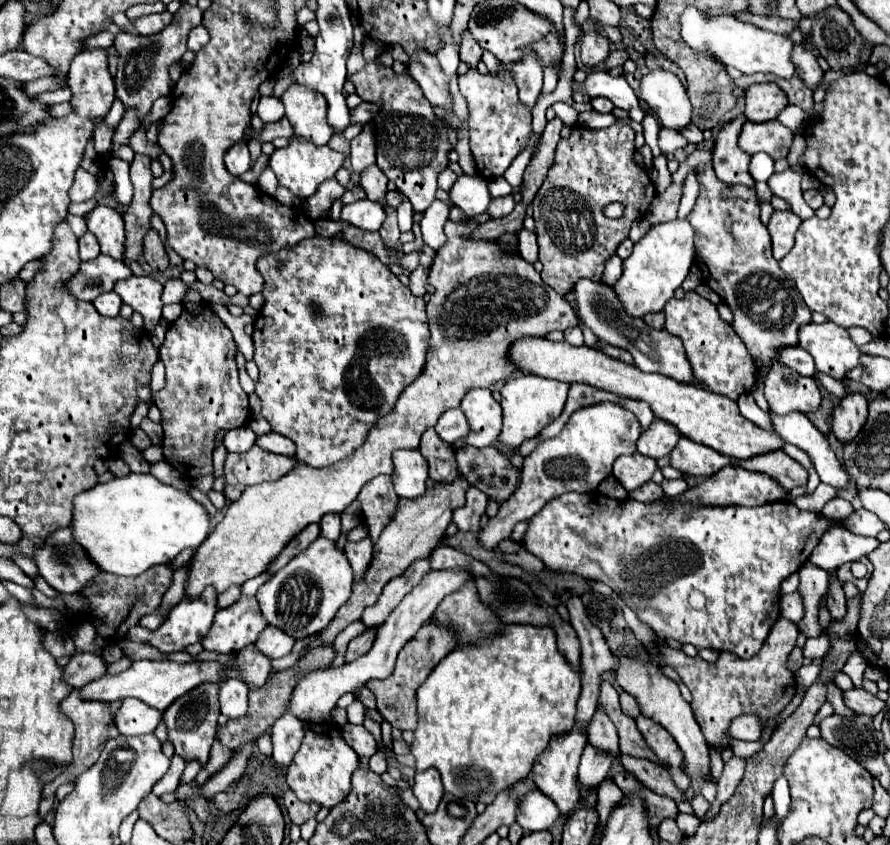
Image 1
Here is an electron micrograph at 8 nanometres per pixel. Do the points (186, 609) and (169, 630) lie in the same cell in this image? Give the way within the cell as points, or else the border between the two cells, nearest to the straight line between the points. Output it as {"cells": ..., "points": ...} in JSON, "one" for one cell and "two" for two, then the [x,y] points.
{"cells":"one","points":[[177,621]]}

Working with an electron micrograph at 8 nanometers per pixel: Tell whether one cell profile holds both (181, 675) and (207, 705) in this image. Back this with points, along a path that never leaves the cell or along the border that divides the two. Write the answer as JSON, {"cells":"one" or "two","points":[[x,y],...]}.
{"cells":"two","points":[[162,713],[179,696],[183,696],[183,694],[186,694],[190,689],[195,688],[195,686],[202,684],[204,681],[220,683]]}

